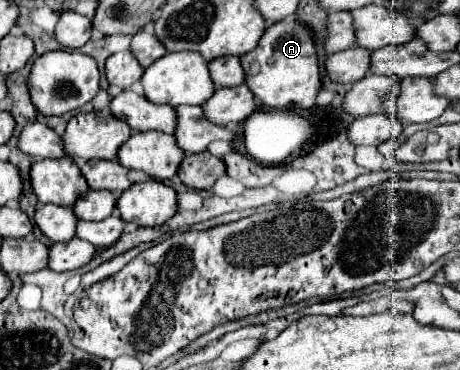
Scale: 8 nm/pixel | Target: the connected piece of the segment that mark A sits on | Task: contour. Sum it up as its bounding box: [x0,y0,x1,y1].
[241,16,321,112]

